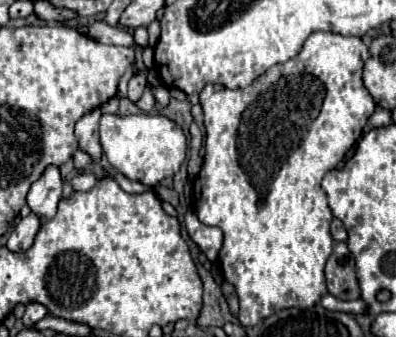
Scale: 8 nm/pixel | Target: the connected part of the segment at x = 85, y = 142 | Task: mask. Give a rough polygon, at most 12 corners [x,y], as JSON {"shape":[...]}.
{"shape":[[101,109],[83,115],[75,125],[79,149],[95,163],[103,153],[99,143]]}

